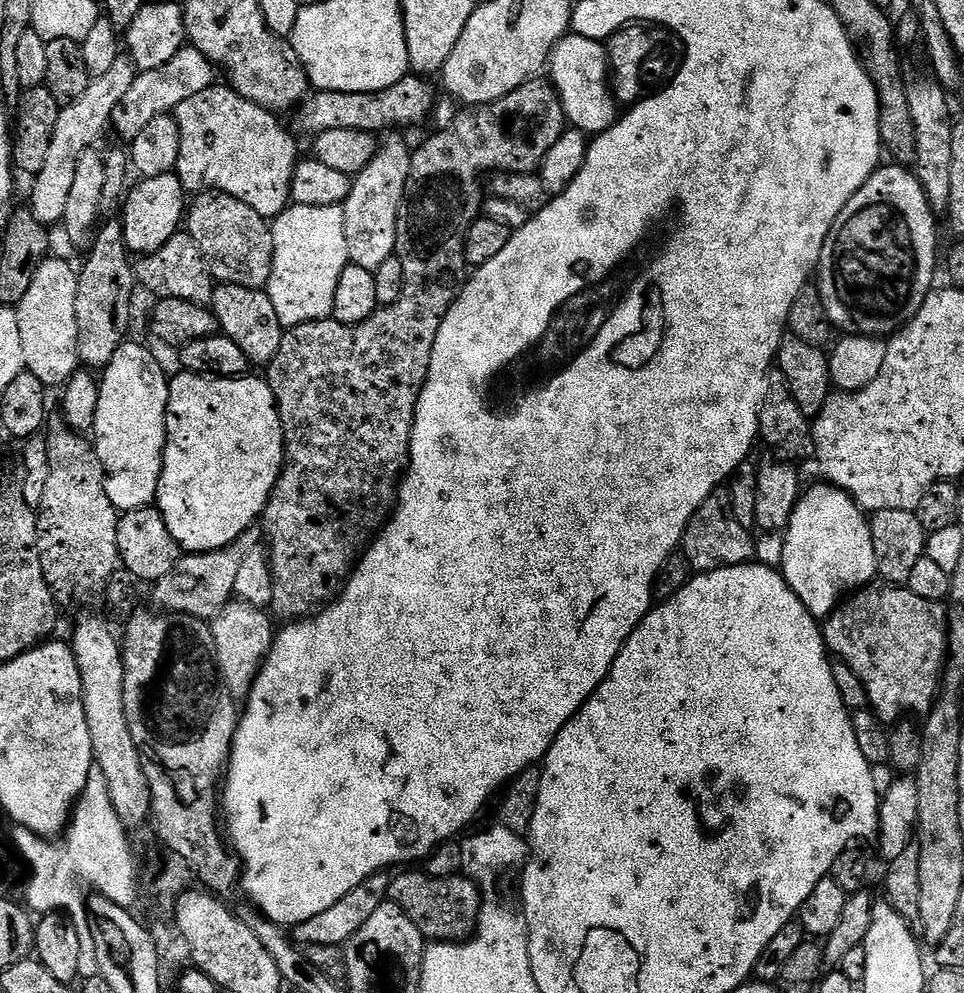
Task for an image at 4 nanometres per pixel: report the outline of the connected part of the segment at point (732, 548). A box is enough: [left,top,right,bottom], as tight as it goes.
[682,490,756,574]

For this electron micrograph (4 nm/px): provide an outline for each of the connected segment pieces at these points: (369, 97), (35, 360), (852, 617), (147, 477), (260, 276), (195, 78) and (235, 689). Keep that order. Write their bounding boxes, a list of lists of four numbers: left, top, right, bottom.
[[291,75,436,138],[16,258,81,386],[822,586,948,722],[94,344,168,513],[186,192,274,289],[111,46,216,142],[210,599,274,702]]

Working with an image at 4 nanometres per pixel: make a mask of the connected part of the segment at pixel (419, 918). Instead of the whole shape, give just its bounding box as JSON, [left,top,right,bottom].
[389,870,482,942]

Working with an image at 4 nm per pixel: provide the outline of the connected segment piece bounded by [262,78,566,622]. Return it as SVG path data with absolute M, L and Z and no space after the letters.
M533 78L518 90L506 94L495 100L493 104L468 106L460 112L448 128L436 132L420 149L412 152L412 165L404 191L404 201L400 207L400 217L396 227L396 257L402 262L402 294L398 302L381 306L366 322L361 324L339 324L334 319L315 320L299 324L298 327L285 331L282 346L278 346L278 354L274 354L272 363L267 365L266 379L270 390L276 399L276 408L280 411L280 421L284 431L284 469L280 471L278 482L272 491L272 497L264 507L262 517L262 532L266 537L266 548L269 560L272 561L272 581L274 582L274 598L270 605L271 611L284 619L284 622L295 622L307 618L326 604L331 604L340 595L343 587L352 574L352 569L360 563L360 558L374 537L384 527L389 516L396 507L396 497L400 481L408 467L412 454L412 427L416 417L416 407L420 391L430 370L430 358L434 354L434 342L438 338L438 330L442 330L442 322L446 314L452 309L452 303L459 296L462 285L466 280L466 265L464 263L464 239L475 220L481 219L482 209L486 203L486 195L476 183L483 172L503 174L505 172L535 173L546 158L550 146L558 142L560 135L566 130L564 111L560 106L560 97L551 83L544 78Z

